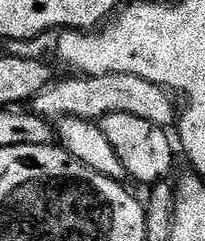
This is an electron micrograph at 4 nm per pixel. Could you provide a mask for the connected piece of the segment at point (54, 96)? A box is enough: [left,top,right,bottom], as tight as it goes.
[30,74,178,128]

